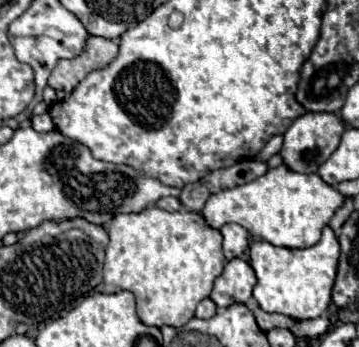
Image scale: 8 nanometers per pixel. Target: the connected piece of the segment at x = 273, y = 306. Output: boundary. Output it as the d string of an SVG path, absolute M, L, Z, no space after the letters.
M325 227L325 235L321 237L321 241L307 249L285 249L275 247L267 241L253 241L249 251L251 267L257 273L253 297L263 311L281 313L295 321L305 321L317 319L329 307L339 259L339 243L331 227Z

